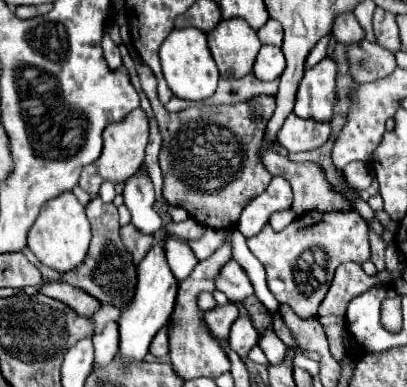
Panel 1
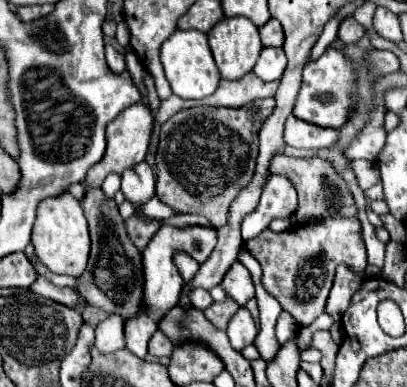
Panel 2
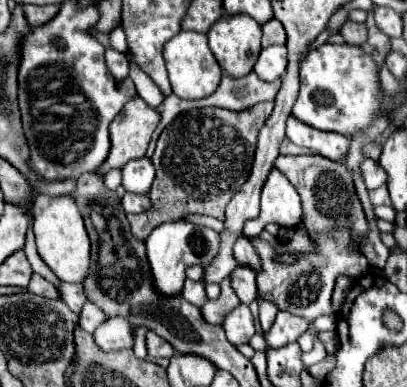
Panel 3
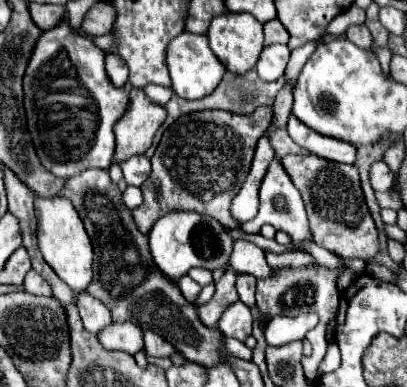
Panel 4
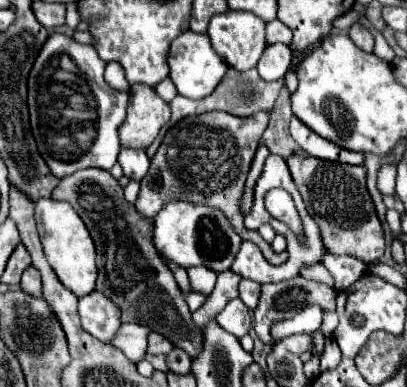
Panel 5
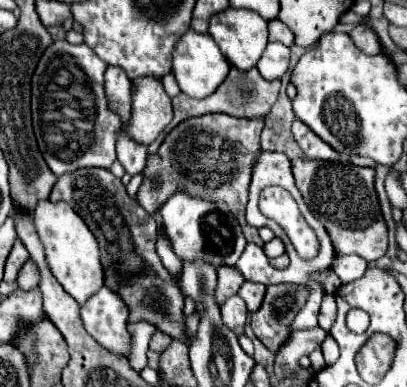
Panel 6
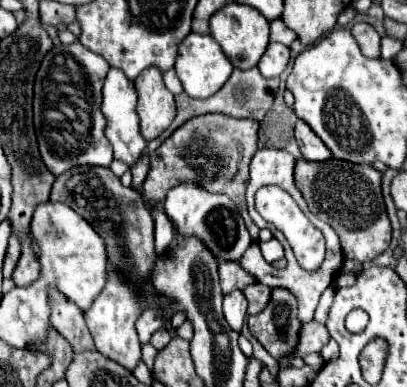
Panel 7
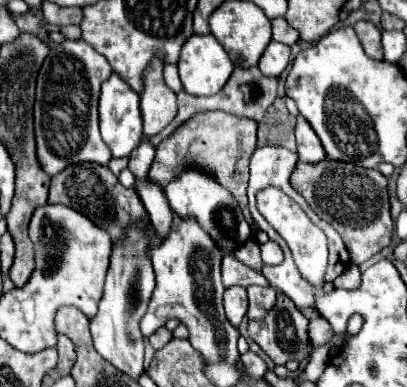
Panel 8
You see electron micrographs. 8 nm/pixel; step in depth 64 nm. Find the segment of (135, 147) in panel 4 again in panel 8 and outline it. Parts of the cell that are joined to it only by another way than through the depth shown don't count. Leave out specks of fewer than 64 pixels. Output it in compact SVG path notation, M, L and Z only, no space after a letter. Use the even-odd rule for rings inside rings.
M152 58L144 72L144 92L140 96L140 112L144 120L144 134L148 138L162 132L176 116L176 94L164 84L164 62Z

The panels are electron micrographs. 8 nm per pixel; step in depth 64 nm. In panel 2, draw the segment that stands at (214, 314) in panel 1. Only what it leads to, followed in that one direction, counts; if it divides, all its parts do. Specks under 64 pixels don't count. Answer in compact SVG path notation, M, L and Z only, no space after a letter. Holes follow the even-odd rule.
M226 296L222 302L212 302L206 310L204 310L204 316L220 330L224 330L228 326L228 320L232 318L232 314L238 310L238 302L232 300L230 296Z

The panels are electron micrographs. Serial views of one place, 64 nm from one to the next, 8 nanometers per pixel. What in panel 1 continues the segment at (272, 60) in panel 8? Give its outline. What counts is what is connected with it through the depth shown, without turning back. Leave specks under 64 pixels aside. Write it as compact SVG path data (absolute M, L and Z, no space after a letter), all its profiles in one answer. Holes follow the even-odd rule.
M262 46L260 54L256 58L254 64L254 74L258 76L258 80L276 80L280 78L280 74L286 68L286 60L280 48L276 46Z

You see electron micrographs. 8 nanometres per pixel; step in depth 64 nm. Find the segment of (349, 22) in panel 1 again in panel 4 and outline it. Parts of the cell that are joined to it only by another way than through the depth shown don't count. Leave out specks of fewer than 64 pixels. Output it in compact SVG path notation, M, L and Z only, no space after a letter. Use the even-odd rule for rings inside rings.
M360 24L360 26L350 26L348 32L346 32L346 38L348 38L350 42L354 42L356 46L366 48L366 50L372 46L372 34L370 34L370 30L368 30L364 24Z

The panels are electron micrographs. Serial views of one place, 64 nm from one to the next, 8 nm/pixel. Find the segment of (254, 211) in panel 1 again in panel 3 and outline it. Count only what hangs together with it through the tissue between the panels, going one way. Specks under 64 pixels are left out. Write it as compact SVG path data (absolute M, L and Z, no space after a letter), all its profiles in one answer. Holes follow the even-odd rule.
M272 168L264 188L262 188L262 210L256 220L244 224L246 236L256 236L264 230L266 224L278 224L282 228L300 228L302 226L302 204L296 188L290 180L276 168Z

